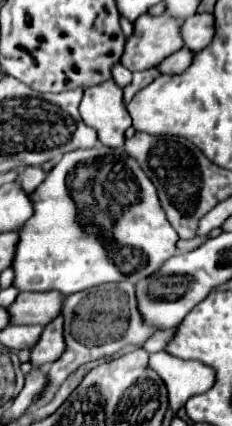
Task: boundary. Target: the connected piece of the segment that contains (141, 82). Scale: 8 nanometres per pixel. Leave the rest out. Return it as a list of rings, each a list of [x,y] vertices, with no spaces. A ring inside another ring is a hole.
[[[152,68],[152,70],[146,70],[146,72],[136,72],[134,74],[134,78],[132,78],[132,82],[124,88],[124,102],[126,102],[126,106],[130,104],[130,98],[136,94],[136,92],[140,92],[144,86],[148,86],[152,80],[156,80],[160,76],[160,72],[156,72],[156,68]]]

